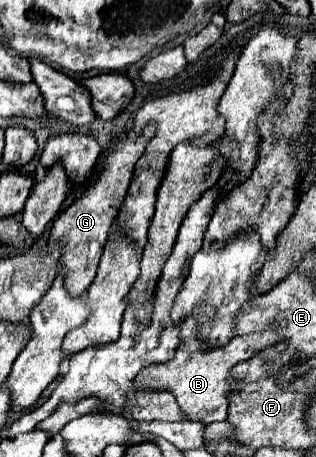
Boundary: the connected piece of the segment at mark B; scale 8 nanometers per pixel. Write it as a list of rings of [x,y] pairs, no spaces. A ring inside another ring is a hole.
[[[193,311],[183,323],[181,323],[181,347],[177,349],[173,361],[153,365],[149,369],[143,369],[137,377],[137,387],[139,389],[169,389],[173,391],[179,407],[185,411],[185,415],[191,421],[201,421],[205,425],[213,421],[225,421],[227,419],[227,407],[225,403],[231,393],[239,387],[237,379],[231,375],[231,369],[241,363],[251,359],[259,349],[275,345],[281,341],[281,333],[275,331],[275,327],[265,327],[263,331],[255,331],[249,335],[237,335],[233,337],[227,345],[215,345],[207,347],[201,339],[201,323],[199,323],[199,313]]]

